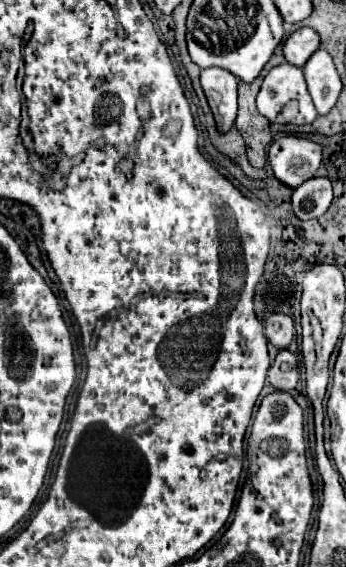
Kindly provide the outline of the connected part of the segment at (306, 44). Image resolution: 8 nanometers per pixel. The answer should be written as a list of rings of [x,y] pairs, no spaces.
[[[301,27],[295,33],[289,35],[289,39],[283,45],[283,55],[285,59],[295,65],[295,67],[303,67],[307,63],[307,59],[319,49],[319,35],[309,29],[309,27]]]

